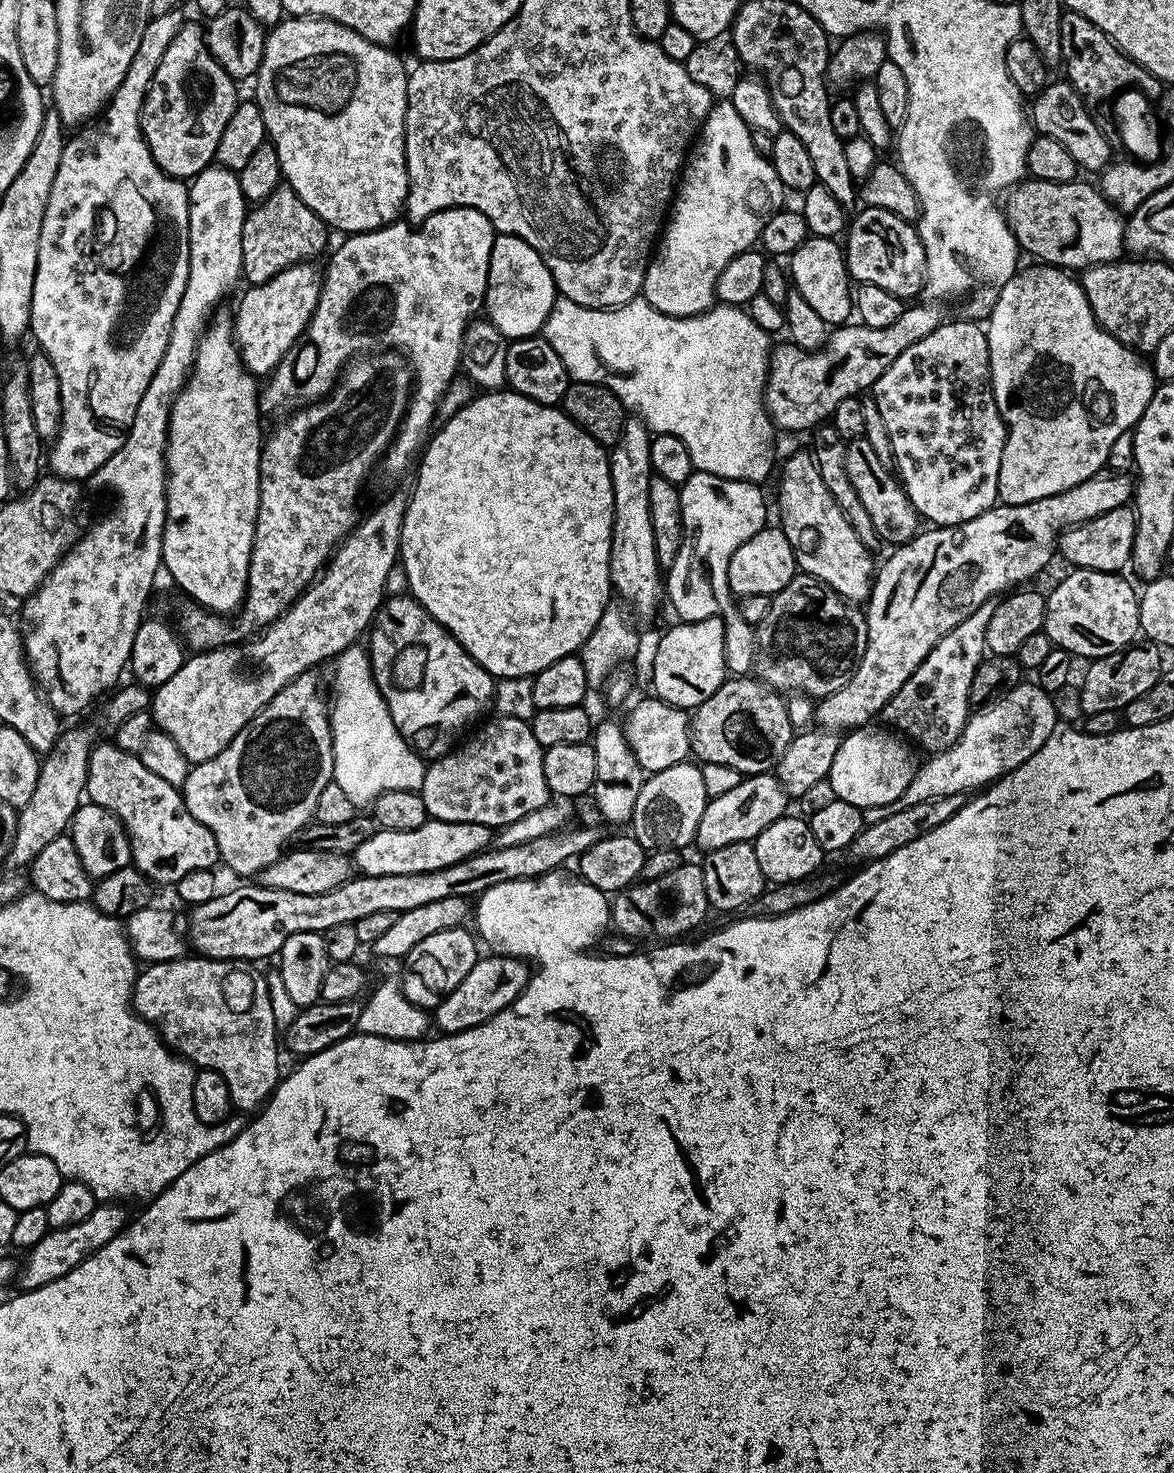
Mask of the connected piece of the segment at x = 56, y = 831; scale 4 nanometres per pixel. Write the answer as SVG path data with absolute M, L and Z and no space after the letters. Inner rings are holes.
M72 728L69 732L68 729L61 731L51 752L43 757L38 784L34 786L30 802L26 802L26 806L19 809L14 842L6 859L8 864L27 869L32 860L42 854L46 845L69 831L72 816L82 803L82 793L88 783L88 760L92 757L93 747L90 729Z

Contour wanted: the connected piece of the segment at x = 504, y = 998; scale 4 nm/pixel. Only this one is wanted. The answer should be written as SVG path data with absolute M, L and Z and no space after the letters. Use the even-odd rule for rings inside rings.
M492 954L477 959L475 966L462 978L462 982L449 992L440 1005L434 1010L434 1024L441 1033L451 1034L454 1032L465 1032L479 1024L484 1024L494 1014L511 1009L514 1003L524 992L530 979L530 968L523 959L503 954Z

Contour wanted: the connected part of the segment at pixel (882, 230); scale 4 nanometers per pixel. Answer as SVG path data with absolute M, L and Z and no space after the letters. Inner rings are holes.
M864 206L856 214L853 220L851 217L847 221L846 235L842 240L844 262L848 265L849 277L862 284L882 286L882 290L890 290L890 294L900 297L905 302L919 297L924 286L924 247L920 241L919 231L909 221L899 217L897 213L884 208Z

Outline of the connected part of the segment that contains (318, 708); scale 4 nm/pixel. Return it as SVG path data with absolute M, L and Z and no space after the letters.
M303 672L293 680L255 716L215 758L191 765L182 783L182 795L190 814L214 834L220 860L233 868L240 878L252 878L266 866L280 859L286 851L288 839L308 827L316 815L318 798L326 785L333 783L332 725L330 708L320 697L312 672Z

